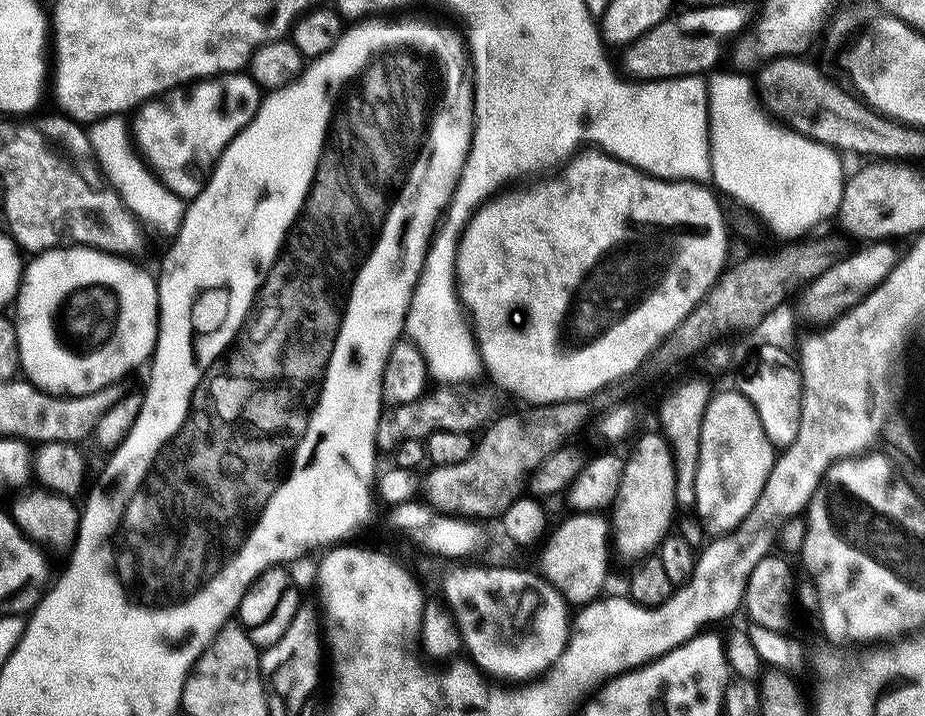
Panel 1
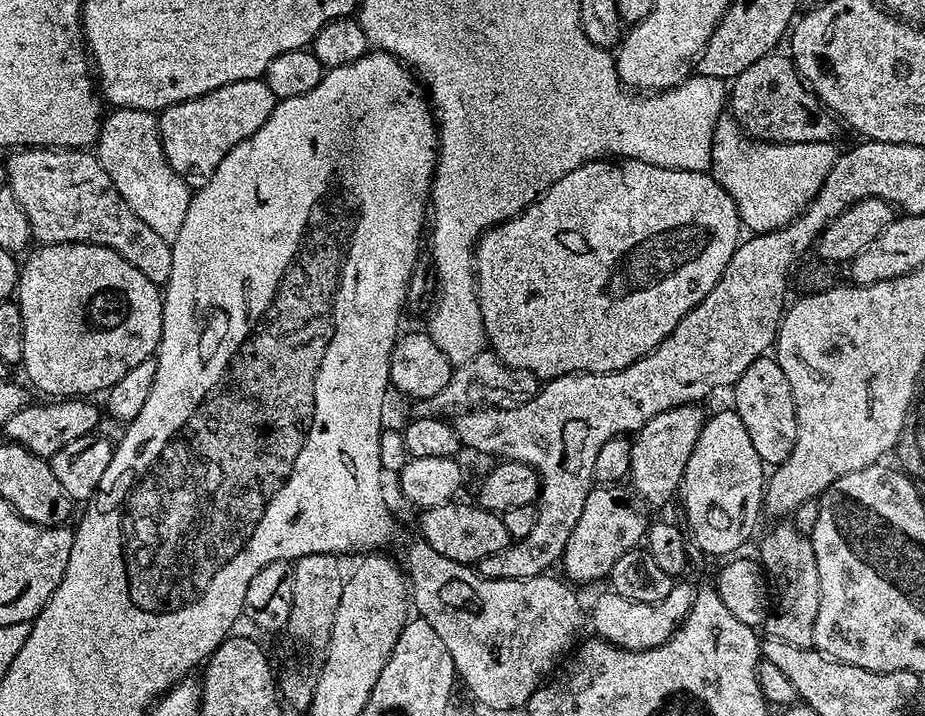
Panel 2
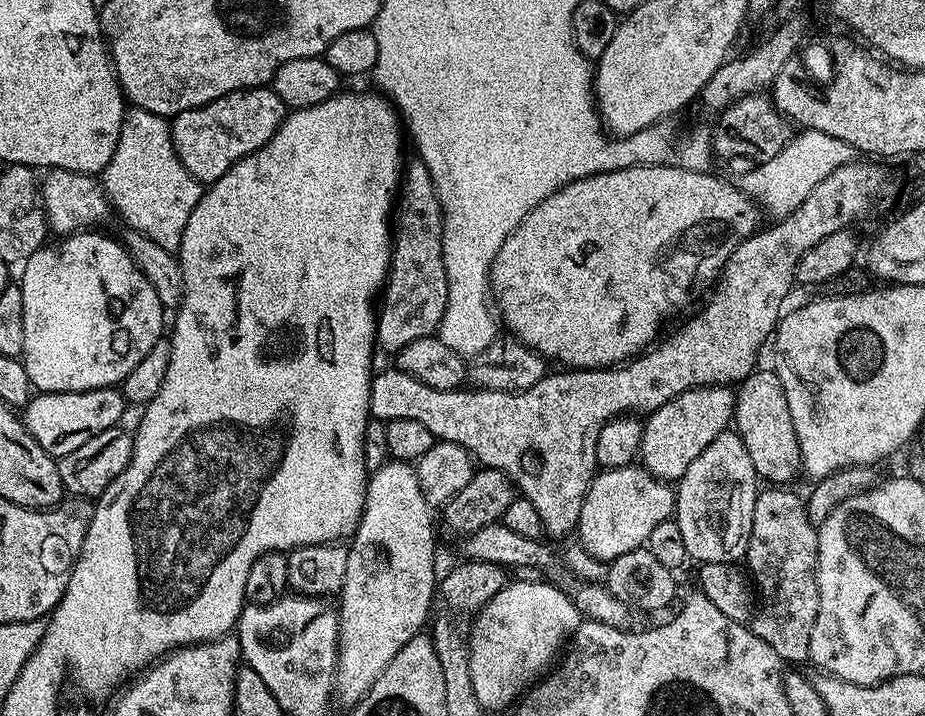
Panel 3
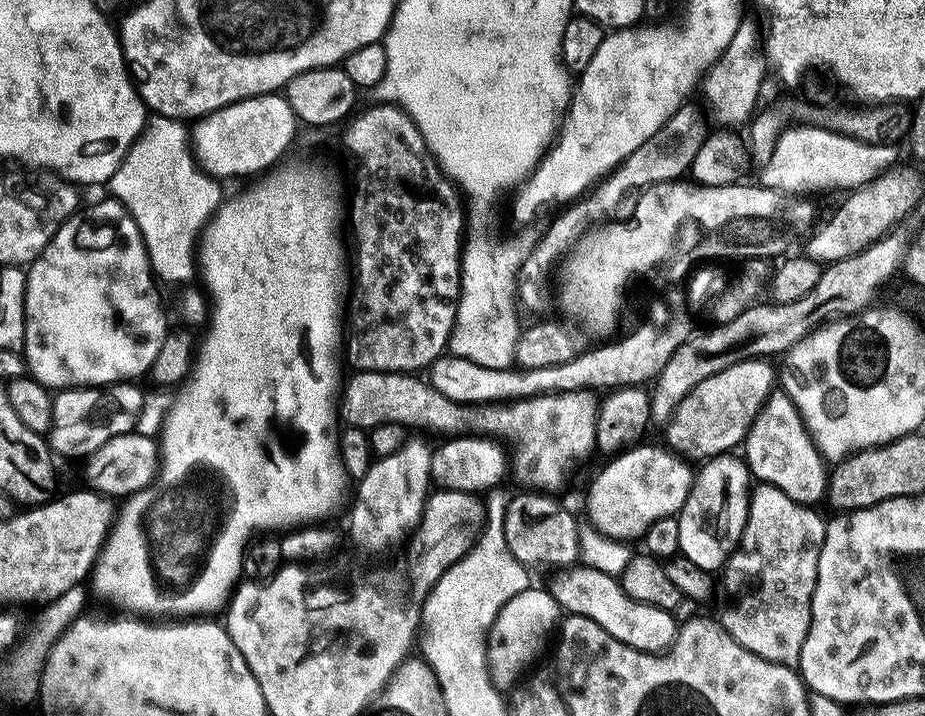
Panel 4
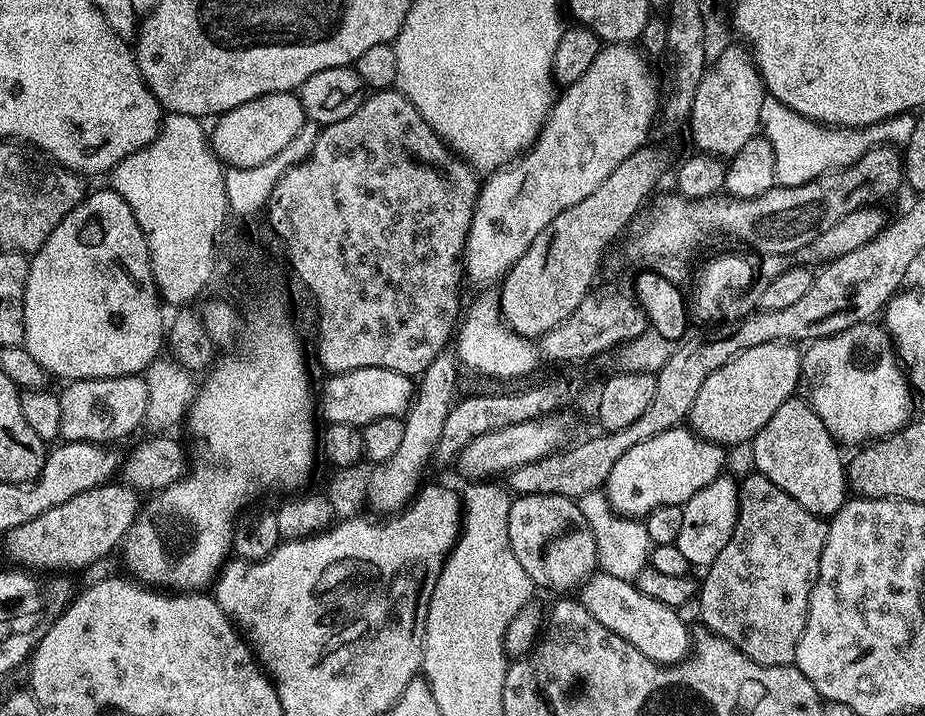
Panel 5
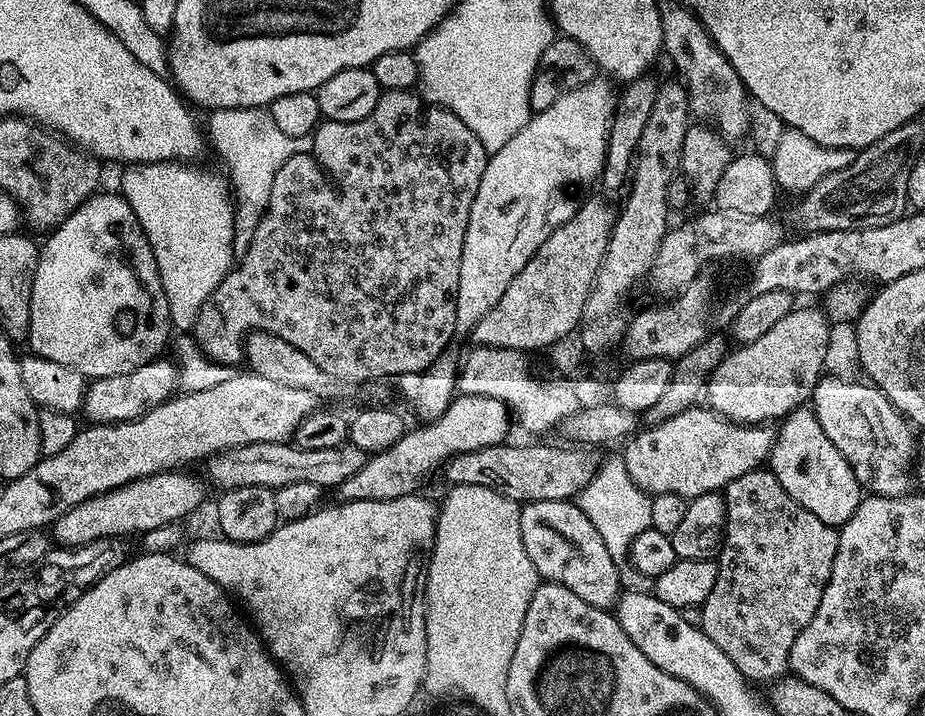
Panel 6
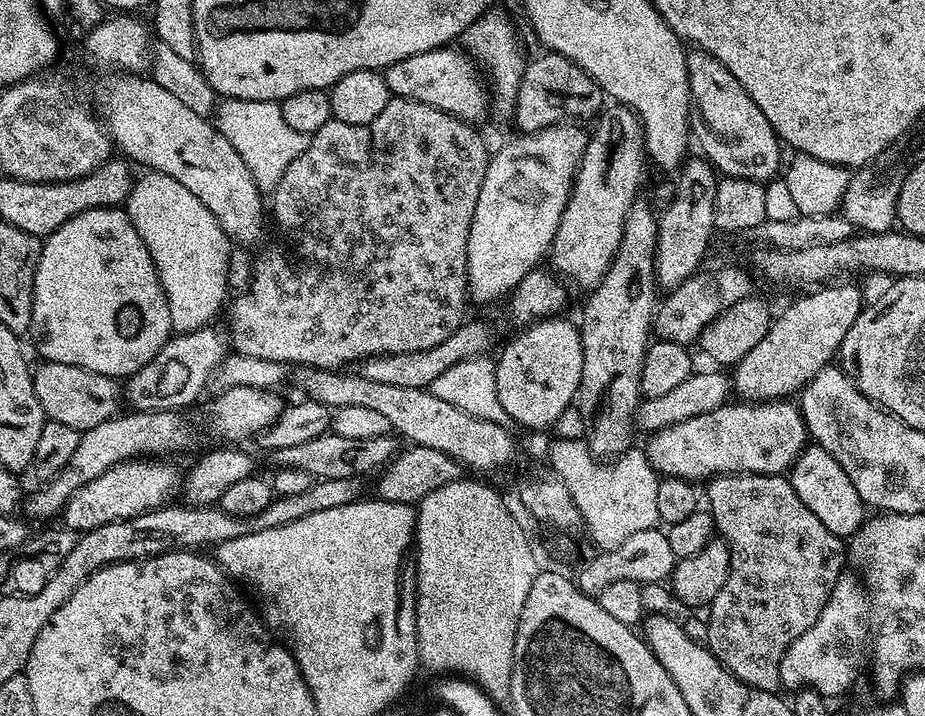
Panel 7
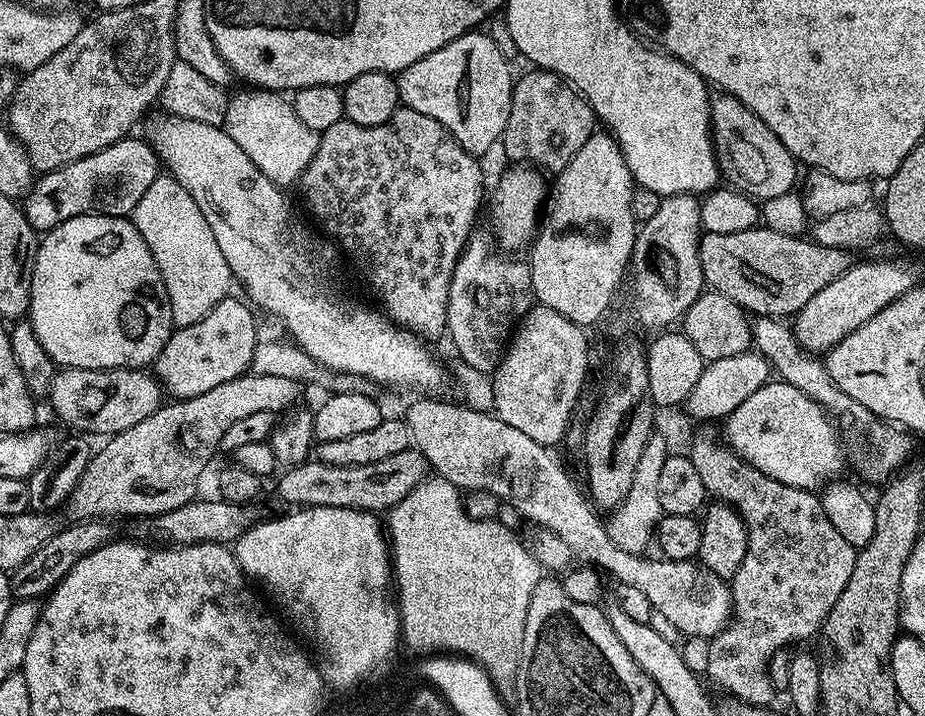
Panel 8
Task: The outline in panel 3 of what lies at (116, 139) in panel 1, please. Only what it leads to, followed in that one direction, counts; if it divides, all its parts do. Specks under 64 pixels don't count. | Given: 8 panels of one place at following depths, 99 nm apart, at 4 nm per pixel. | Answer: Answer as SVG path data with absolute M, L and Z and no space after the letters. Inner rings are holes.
M135 106L125 111L118 146L103 170L102 183L111 207L124 215L129 229L149 236L167 252L179 249L186 222L200 201L202 185L182 166L165 117Z

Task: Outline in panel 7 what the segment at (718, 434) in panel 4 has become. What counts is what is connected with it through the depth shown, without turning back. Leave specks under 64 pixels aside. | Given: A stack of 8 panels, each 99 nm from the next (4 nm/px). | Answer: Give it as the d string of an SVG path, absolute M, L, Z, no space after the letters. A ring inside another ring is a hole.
M840 284L837 288L834 286L820 286L809 296L800 296L784 313L777 315L773 319L770 330L746 358L742 358L730 372L730 384L741 401L744 402L763 402L765 400L783 400L792 398L804 389L811 382L816 374L824 367L831 365L837 359L842 342L854 326L862 307L860 301L860 292L852 284Z

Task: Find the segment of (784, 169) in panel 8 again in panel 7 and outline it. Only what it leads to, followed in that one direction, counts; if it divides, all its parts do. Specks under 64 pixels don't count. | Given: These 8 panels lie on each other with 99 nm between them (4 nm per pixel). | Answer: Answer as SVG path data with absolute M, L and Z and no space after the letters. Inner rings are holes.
M697 48L688 52L687 74L692 106L689 127L695 145L697 142L702 150L701 155L725 177L742 178L759 184L775 179L779 166L780 169L782 166L782 144L769 119L750 98L745 87L722 62Z

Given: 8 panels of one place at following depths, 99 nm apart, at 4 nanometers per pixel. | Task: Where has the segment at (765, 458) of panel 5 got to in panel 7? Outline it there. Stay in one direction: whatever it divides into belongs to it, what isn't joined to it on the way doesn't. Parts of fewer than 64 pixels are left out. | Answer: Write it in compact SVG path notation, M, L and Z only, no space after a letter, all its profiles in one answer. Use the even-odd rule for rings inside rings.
M809 443L800 457L792 464L790 479L798 498L806 502L806 507L817 516L826 530L835 536L850 538L864 525L866 506L862 498L858 498L858 490L854 490L854 482L846 475L846 470L821 444Z

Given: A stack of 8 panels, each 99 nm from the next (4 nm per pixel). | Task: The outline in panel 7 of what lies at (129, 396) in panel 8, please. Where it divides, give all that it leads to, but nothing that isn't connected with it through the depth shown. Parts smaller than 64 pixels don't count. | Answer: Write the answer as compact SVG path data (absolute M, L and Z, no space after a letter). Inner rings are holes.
M49 360L47 362L41 363L41 368L38 367L32 373L32 381L34 382L34 394L38 398L38 402L42 406L42 410L44 411L45 417L49 420L53 420L54 422L62 422L66 426L74 426L74 430L78 430L80 433L85 432L86 430L90 430L94 426L98 426L98 422L106 422L111 416L117 415L121 411L122 408L122 388L120 388L115 379L111 376L107 376L106 374L98 374L97 372L91 372L90 370L86 370L82 366L70 366L69 364L63 364L62 362L54 362L53 360Z

